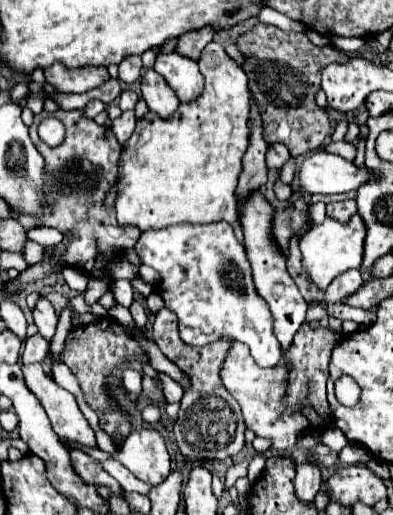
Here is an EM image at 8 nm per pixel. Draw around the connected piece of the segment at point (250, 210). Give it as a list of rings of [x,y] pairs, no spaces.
[[[255,192],[245,200],[241,226],[243,226],[243,234],[245,234],[247,258],[249,258],[251,270],[253,270],[253,284],[255,284],[257,294],[267,302],[271,316],[273,316],[273,334],[277,336],[281,350],[287,352],[293,342],[293,336],[297,334],[299,326],[305,320],[305,312],[309,306],[303,300],[293,278],[289,276],[287,266],[285,266],[285,258],[281,258],[281,254],[277,254],[277,246],[273,246],[273,240],[269,238],[271,218],[273,218],[273,208],[269,206],[269,202],[265,200],[265,196],[261,192]]]

